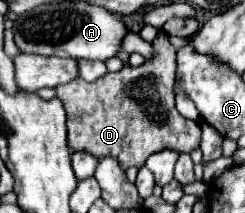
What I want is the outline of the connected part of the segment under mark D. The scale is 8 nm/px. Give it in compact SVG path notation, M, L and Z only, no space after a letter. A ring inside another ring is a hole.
M158 34L158 38L152 42L156 56L150 62L144 62L142 66L124 66L120 72L110 72L102 82L82 82L82 78L76 78L74 82L62 84L56 88L58 98L62 100L66 114L68 114L68 142L72 150L90 150L96 158L114 156L118 158L122 168L138 166L142 168L146 158L158 150L170 148L176 152L192 152L200 146L200 124L194 120L184 118L176 106L174 106L174 76L176 76L176 50L168 44L166 34Z

